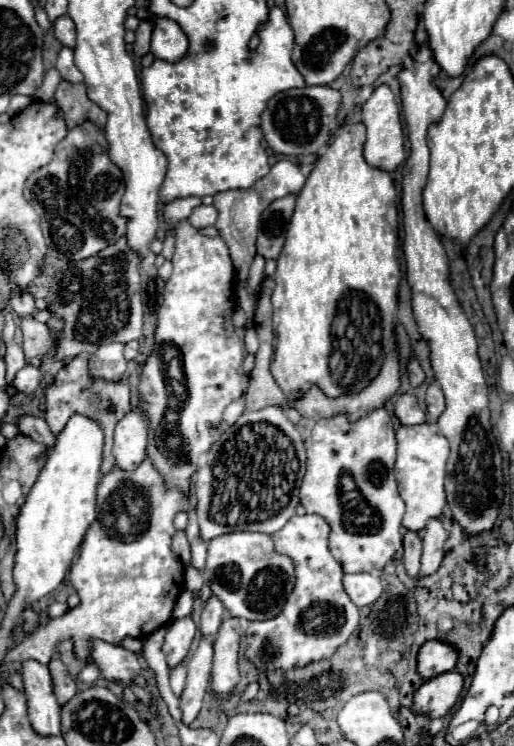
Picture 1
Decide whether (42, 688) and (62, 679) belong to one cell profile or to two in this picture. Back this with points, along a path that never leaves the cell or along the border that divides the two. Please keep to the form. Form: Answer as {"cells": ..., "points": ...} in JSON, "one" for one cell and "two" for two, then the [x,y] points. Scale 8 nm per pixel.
{"cells":"two","points":[[48,665],[52,676],[52,683],[54,686],[53,690],[57,702],[60,705],[62,705]]}

